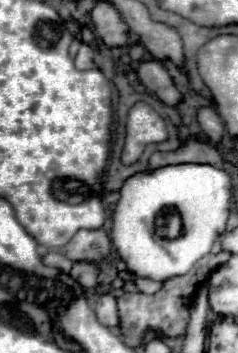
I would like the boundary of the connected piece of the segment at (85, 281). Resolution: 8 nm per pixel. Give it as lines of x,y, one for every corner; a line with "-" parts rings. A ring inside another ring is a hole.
76,262
70,270
70,276
84,288
94,288
98,278
98,266
92,266
92,262

